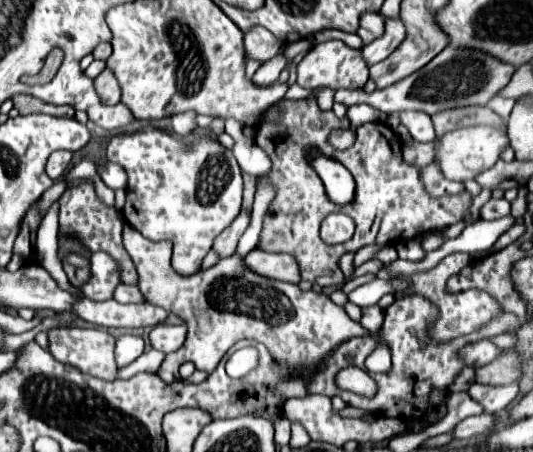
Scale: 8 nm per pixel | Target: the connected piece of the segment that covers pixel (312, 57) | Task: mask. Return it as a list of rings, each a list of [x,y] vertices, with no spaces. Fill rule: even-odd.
[[[326,41],[314,45],[306,57],[296,65],[296,83],[300,87],[332,87],[332,89],[348,89],[348,87],[364,87],[368,81],[368,65],[362,59],[358,49],[350,49],[342,41]]]

